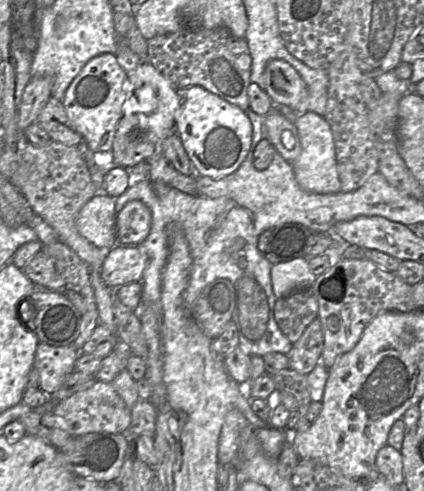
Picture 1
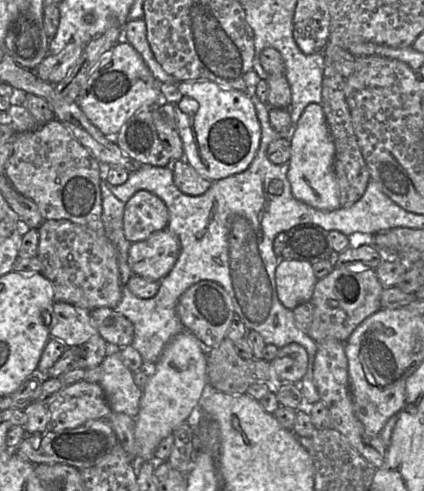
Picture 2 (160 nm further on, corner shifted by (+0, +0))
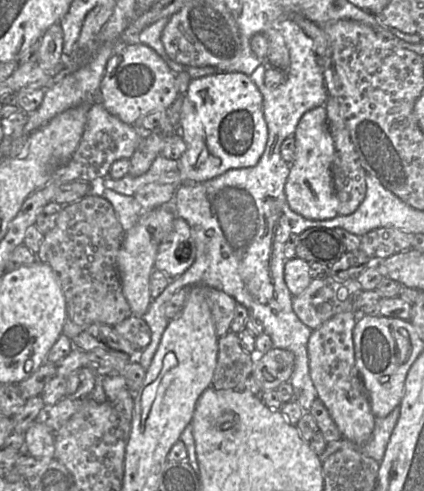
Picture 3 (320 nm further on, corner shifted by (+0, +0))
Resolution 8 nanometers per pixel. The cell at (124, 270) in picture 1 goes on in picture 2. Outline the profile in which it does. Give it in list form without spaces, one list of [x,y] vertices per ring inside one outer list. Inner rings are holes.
[[[167,228],[129,248],[129,266],[135,275],[160,281],[173,268],[180,253],[178,238]]]

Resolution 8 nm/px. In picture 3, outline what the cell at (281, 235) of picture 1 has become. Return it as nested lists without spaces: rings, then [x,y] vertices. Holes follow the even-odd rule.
[[[312,227],[298,235],[296,257],[307,263],[319,263],[331,267],[346,252],[342,240],[333,228]]]

